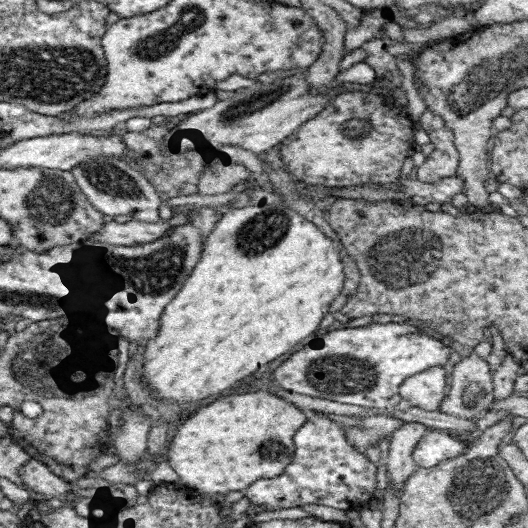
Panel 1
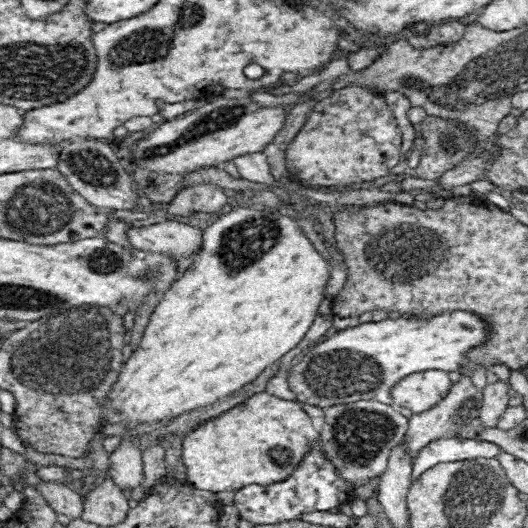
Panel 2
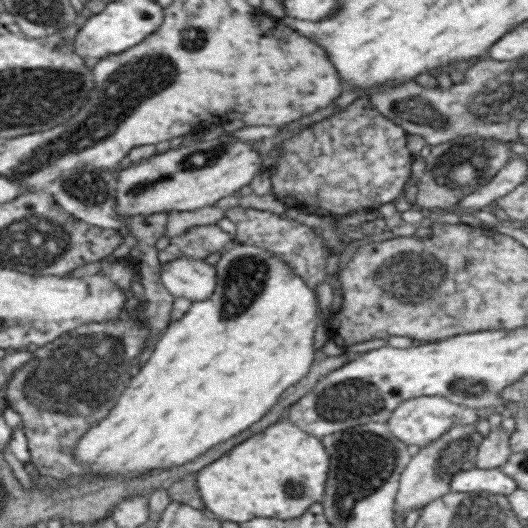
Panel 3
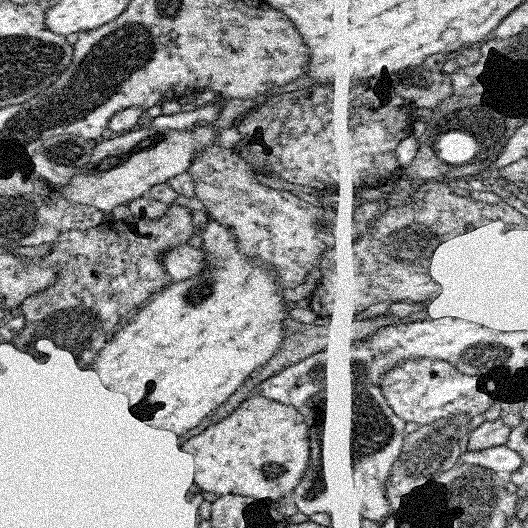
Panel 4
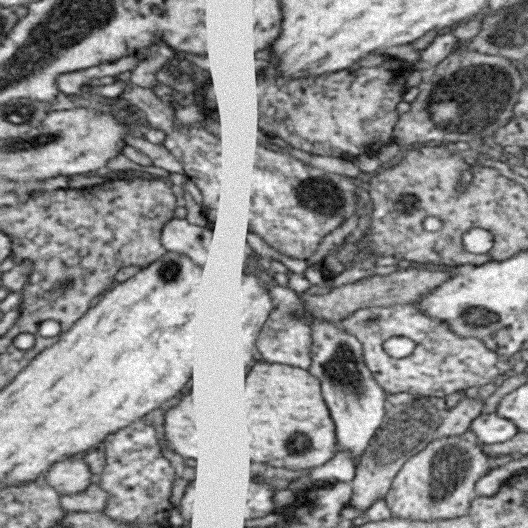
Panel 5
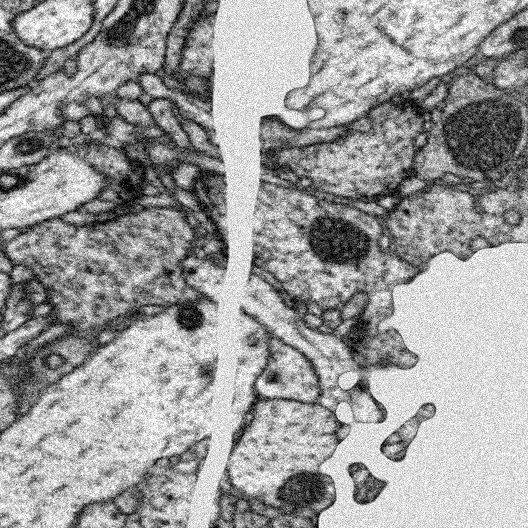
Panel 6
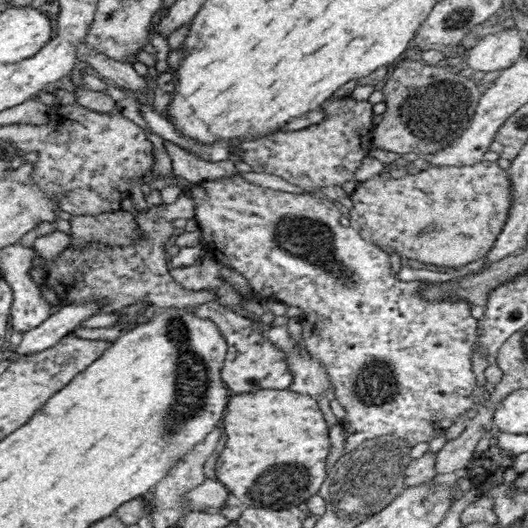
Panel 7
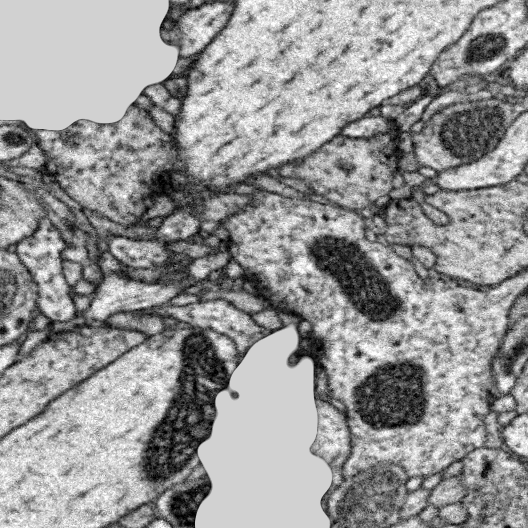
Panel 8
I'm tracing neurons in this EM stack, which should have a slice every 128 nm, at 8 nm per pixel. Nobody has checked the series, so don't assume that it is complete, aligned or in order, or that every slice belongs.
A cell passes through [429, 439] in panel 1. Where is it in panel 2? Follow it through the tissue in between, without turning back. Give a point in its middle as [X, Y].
[445, 450]

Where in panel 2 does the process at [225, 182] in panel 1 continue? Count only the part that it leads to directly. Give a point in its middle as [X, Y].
[205, 197]

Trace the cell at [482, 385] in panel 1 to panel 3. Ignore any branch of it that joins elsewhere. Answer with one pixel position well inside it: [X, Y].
[428, 476]

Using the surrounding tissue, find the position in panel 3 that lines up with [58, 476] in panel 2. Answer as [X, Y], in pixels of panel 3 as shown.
[66, 505]

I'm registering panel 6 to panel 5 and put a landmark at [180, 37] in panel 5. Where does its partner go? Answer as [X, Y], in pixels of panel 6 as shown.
[198, 68]

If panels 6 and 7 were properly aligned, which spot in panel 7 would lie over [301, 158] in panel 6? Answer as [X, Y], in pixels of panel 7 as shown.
[255, 148]

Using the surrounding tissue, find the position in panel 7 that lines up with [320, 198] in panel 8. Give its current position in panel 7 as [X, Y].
[291, 188]

